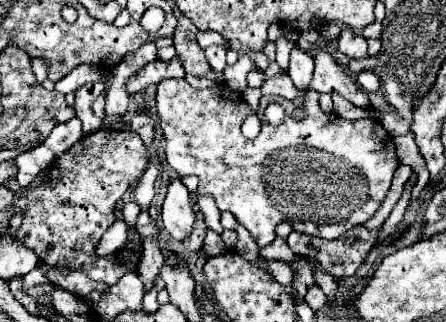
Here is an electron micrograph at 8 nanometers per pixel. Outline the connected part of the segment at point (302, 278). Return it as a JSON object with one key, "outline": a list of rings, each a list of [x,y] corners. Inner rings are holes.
{"outline":[[[298,258],[298,272],[294,272],[294,288],[298,292],[300,298],[304,298],[306,290],[314,286],[314,278],[312,278],[312,268],[304,258]]]}

